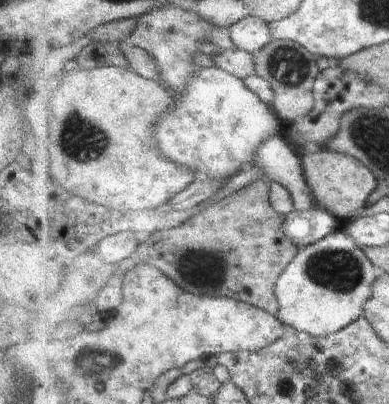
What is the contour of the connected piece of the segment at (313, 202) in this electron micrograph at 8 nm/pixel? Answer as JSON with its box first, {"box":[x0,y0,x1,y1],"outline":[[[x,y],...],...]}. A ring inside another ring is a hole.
{"box":[256,134,321,211],"outline":[[[285,134],[270,137],[258,153],[256,164],[264,165],[269,181],[284,185],[292,193],[297,210],[310,211],[321,207],[304,175],[302,158],[287,142]]]}

